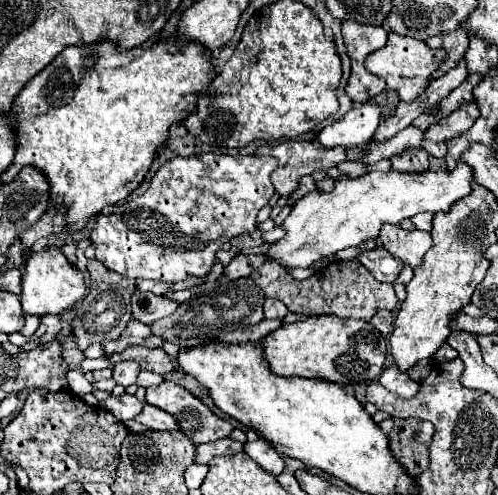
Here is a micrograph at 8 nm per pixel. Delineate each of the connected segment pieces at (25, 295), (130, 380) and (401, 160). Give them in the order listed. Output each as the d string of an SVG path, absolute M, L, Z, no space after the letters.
M45 248L39 252L27 250L27 262L23 272L23 292L19 296L23 312L33 316L45 316L45 314L61 314L69 308L73 308L79 300L85 296L85 280L83 272L79 272L59 248Z
M125 360L125 362L119 362L119 364L113 368L113 378L115 378L115 382L121 384L121 386L131 386L131 384L135 384L139 370L141 370L141 368L139 368L137 362Z
M421 146L407 148L403 154L391 156L391 168L399 172L425 172L429 168L429 154Z

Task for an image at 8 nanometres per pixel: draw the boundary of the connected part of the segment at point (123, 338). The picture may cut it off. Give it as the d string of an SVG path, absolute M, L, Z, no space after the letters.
M131 318L129 324L127 324L127 328L123 330L123 334L121 334L117 340L107 340L107 342L103 342L107 354L123 352L127 346L133 346L133 344L147 346L147 348L157 348L157 346L163 344L163 338L155 336L147 324Z

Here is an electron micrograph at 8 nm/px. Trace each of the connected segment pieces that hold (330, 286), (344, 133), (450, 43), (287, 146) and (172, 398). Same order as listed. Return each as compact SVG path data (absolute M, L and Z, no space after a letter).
M357 258L343 260L339 266L325 266L307 280L295 280L287 270L283 270L283 266L267 260L261 268L257 268L251 274L251 278L263 288L267 298L277 298L289 308L289 312L305 316L337 314L337 316L353 316L359 320L371 320L377 310L381 308L393 310L397 306L393 284L377 282Z
M375 100L355 104L339 120L325 126L319 132L317 140L323 148L335 148L335 146L353 148L365 144L375 134L381 118L383 118L383 108Z
M459 26L459 28L457 28L455 32L451 32L451 34L431 36L431 38L427 40L427 44L429 44L431 48L445 48L445 50L447 50L447 62L439 68L439 72L433 74L433 76L437 78L437 76L445 74L447 70L451 70L451 68L461 60L461 56L465 54L465 50L467 50L467 46L469 46L469 36L467 36L467 30L463 30L463 28Z
M283 140L275 146L261 146L257 154L269 154L279 160L277 170L271 174L271 182L281 196L291 194L301 176L337 166L347 158L345 154L315 154L315 144L305 140Z
M163 380L159 386L153 386L153 388L147 388L147 396L145 396L147 404L153 404L169 414L173 414L179 424L181 424L181 430L195 442L195 444L203 444L203 442L211 442L211 440L219 440L219 438L225 438L231 434L231 430L235 428L229 420L223 420L221 416L217 416L215 412L211 412L197 396L193 396L187 388L179 386L177 382L173 380Z

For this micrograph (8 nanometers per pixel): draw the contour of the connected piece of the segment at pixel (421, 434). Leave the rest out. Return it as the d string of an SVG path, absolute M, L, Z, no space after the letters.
M393 418L391 452L405 466L409 476L417 478L429 466L429 446L435 426L417 418Z

